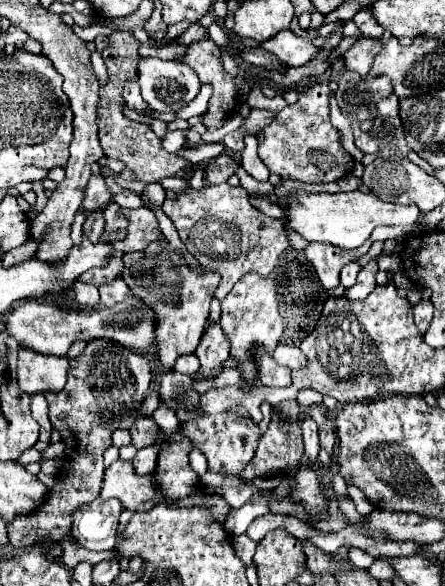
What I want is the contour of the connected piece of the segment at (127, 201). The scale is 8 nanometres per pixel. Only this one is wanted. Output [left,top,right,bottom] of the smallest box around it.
[113,191,143,209]

